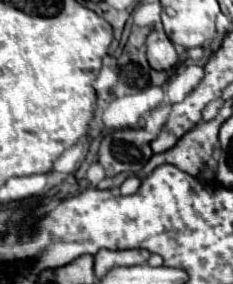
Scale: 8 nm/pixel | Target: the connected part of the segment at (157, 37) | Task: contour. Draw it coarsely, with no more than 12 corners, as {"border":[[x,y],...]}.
{"border":[[164,31],[146,39],[146,55],[152,69],[168,71],[178,55]]}

